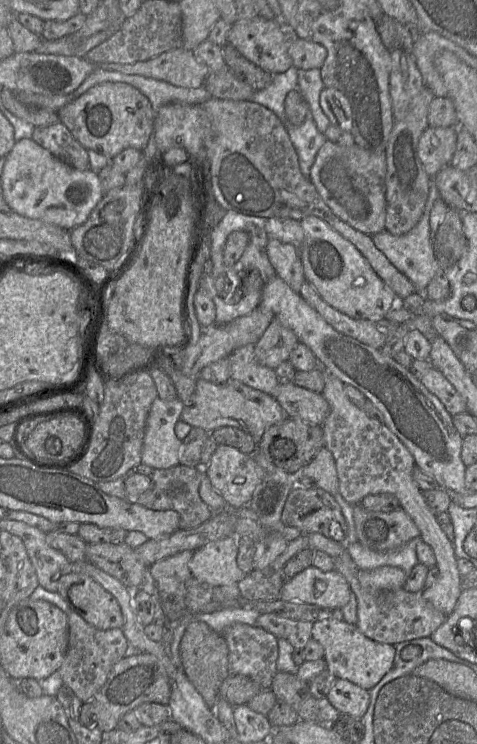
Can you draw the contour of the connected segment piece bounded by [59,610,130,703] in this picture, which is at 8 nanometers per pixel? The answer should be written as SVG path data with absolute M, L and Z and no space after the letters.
M70 610L66 615L68 622L68 645L59 668L63 684L70 688L83 702L88 702L105 684L112 667L130 652L130 645L121 628L100 630L87 623L79 614Z

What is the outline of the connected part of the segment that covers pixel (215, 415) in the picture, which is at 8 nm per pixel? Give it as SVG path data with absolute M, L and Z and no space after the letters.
M197 378L195 392L189 405L184 405L180 419L191 425L212 432L220 427L234 427L260 439L266 429L289 416L277 400L269 394L253 389L237 380L215 384Z

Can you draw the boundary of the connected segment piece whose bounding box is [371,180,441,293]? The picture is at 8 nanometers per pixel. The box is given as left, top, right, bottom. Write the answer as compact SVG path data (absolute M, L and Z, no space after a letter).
M434 181L430 184L429 194L425 203L422 217L418 224L407 234L395 236L383 230L372 236L375 246L389 259L389 261L403 273L415 286L418 293L425 293L430 281L441 270L435 257L433 241L430 236L430 211L436 199L440 197L439 190Z

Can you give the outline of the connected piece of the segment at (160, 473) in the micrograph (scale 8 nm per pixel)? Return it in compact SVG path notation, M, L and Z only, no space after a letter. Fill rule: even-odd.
M141 463L131 468L120 478L109 482L98 482L97 486L103 493L132 504L139 504L156 511L174 510L180 516L179 529L192 529L208 521L214 514L200 497L201 480L202 468L178 464L167 469L157 469ZM134 474L148 476L153 482L153 489L139 495L128 495L125 492L124 482Z

